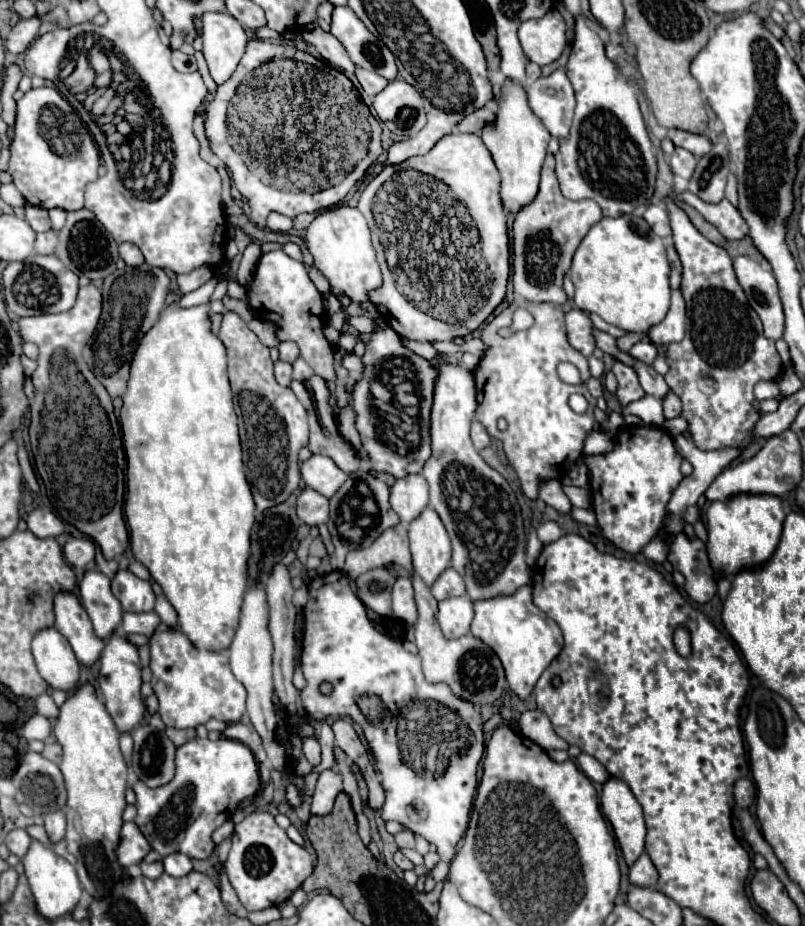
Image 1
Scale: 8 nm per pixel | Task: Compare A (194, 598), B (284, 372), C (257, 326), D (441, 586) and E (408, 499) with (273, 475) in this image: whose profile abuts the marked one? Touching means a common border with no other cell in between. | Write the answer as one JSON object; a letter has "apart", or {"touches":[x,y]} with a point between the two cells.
{"A":{"touches":[237,421]},"B":{"touches":[276,379]},"C":{"touches":[257,336]},"D":"apart","E":"apart"}

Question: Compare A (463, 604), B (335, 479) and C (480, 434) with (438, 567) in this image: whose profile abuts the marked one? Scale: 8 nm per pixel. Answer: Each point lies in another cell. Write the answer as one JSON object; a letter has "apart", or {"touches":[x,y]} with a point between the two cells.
{"A":"apart","B":"apart","C":"apart"}

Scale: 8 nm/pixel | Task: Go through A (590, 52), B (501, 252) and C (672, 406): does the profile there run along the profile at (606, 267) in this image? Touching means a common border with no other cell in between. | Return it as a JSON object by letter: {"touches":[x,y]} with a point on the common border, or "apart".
{"A":{"touches":[619,215]},"B":"apart","C":"apart"}

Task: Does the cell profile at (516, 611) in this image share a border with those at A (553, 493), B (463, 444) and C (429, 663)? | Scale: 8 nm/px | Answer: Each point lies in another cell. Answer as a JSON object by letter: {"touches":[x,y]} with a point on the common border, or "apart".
{"A":"apart","B":{"touches":[502,593]},"C":{"touches":[495,653]}}

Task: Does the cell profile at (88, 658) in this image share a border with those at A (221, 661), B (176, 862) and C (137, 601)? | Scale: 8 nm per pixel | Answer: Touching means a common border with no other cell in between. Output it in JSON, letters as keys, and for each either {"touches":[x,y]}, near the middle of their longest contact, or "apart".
{"A":"apart","B":"apart","C":"apart"}

